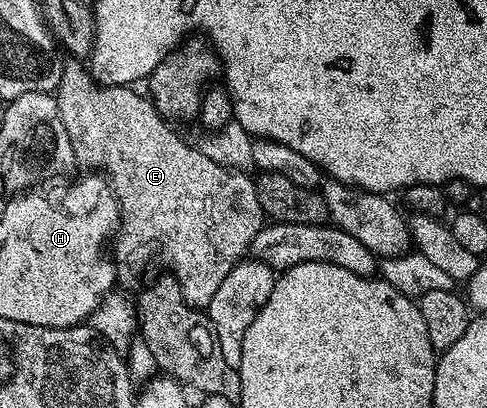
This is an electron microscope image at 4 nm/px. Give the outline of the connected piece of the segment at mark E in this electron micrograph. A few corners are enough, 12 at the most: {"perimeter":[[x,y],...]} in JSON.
{"perimeter":[[133,86],[56,92],[116,191],[113,262],[166,251],[205,308],[264,226],[251,178],[189,147]]}

